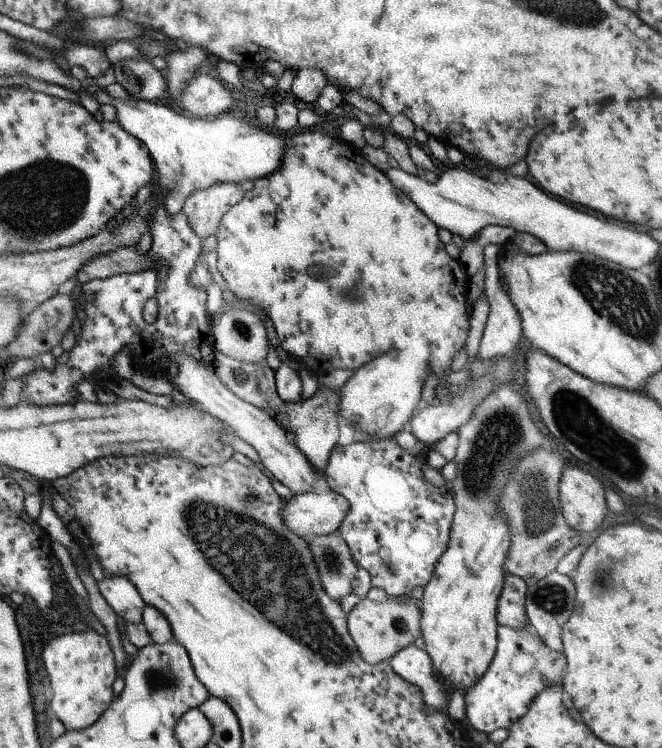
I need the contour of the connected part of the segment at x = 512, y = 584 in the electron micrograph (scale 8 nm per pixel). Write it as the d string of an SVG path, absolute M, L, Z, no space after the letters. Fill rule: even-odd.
M505 573L494 614L498 625L516 629L528 626L523 608L526 587L522 578Z

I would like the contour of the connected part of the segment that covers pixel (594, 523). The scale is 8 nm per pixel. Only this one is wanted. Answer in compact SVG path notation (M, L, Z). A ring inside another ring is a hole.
M566 464L558 482L558 501L571 528L590 533L603 524L608 516L604 485L577 466Z

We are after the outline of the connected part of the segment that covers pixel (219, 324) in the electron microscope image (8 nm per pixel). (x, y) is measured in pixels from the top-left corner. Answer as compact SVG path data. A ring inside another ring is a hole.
M242 309L228 311L212 322L213 347L239 363L265 362L270 348L257 315Z

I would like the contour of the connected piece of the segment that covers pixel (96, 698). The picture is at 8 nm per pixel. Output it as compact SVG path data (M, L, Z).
M89 628L81 632L71 631L56 635L43 646L41 656L53 691L53 696L47 704L50 716L57 717L65 729L79 730L90 727L112 701L111 684L116 678L114 656L104 632L98 634L94 629Z

